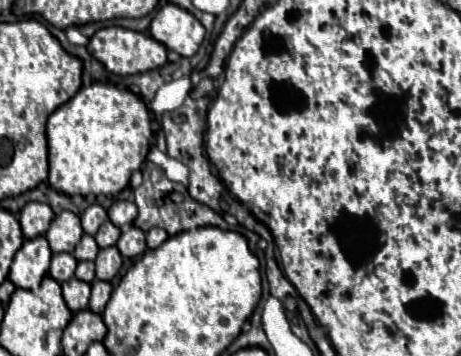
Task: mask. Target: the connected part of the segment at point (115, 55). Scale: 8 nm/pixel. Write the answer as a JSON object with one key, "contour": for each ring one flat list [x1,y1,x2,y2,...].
{"contour":[[109,26,109,28,97,30,93,34,93,38,89,40,87,50,99,64,103,64,103,68,107,72,117,74,117,76,149,72,153,68,161,68,167,62,167,48,163,44,159,44,151,36,145,36,145,34,133,32,133,30,125,30,119,26]]}

